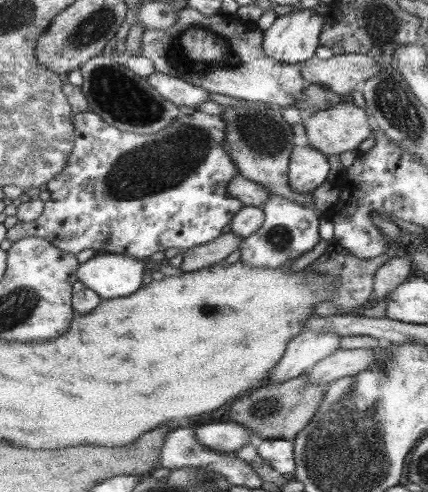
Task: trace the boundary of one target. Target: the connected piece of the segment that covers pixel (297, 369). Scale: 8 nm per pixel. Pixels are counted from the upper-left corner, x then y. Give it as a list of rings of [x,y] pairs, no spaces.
[[[302,331],[286,344],[281,361],[269,372],[264,385],[280,383],[306,373],[318,361],[339,348],[341,337],[332,331]]]

